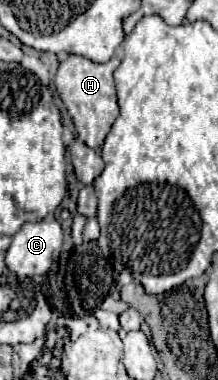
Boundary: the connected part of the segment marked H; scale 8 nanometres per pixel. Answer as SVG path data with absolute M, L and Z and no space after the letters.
M69 54L61 60L61 64L57 68L57 76L55 76L57 92L63 100L69 116L73 118L79 140L83 140L91 148L99 148L103 144L107 132L111 130L113 122L119 116L119 106L117 106L117 96L115 96L115 80L113 80L113 72L117 66L119 66L117 56L113 56L105 64L95 64L83 56Z

